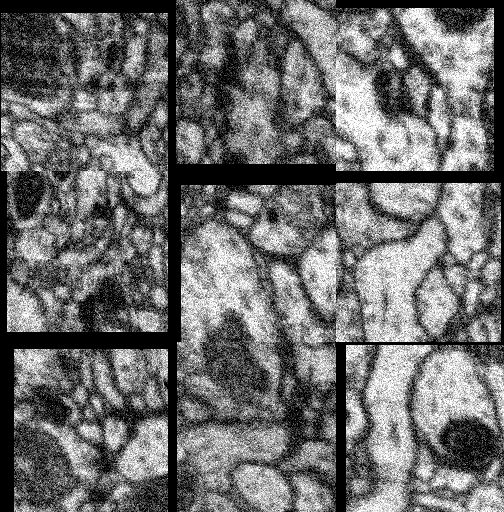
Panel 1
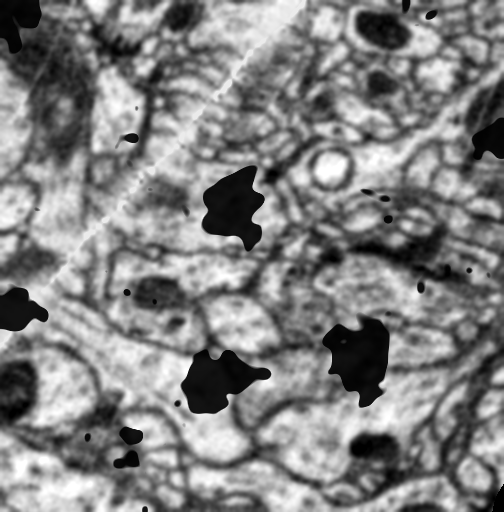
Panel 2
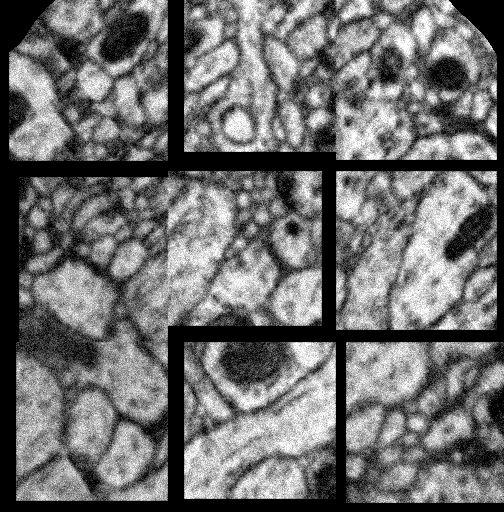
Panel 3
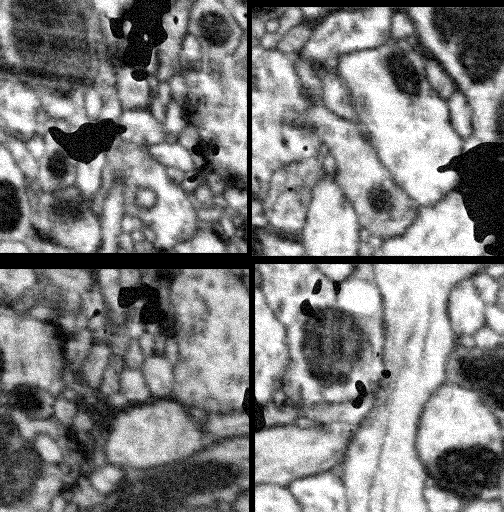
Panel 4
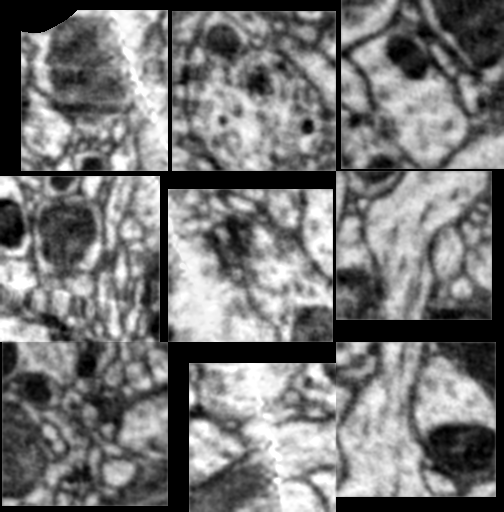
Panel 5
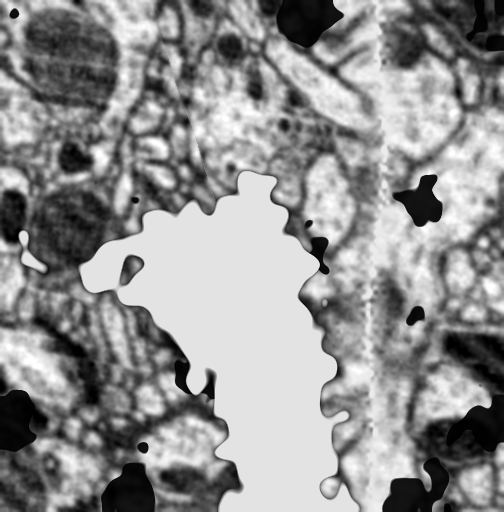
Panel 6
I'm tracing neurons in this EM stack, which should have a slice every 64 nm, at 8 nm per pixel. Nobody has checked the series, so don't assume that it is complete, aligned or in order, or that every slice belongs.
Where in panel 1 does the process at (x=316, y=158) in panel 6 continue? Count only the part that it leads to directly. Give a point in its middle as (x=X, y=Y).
(x=330, y=270)

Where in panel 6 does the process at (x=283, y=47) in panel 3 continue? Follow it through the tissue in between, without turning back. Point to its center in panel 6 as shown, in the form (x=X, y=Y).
(x=153, y=147)

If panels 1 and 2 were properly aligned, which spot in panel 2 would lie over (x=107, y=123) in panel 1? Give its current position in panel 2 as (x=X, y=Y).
(x=424, y=161)

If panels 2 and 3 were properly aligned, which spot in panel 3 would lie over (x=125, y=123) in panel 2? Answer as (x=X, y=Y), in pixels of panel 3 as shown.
(x=85, y=290)

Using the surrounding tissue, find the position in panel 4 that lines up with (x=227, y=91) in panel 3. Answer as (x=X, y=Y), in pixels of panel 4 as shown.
(x=115, y=184)

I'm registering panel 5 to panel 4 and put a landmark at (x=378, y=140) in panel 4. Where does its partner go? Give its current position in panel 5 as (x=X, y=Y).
(x=382, y=123)

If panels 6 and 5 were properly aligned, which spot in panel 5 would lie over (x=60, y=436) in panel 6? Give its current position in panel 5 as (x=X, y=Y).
(x=60, y=407)

